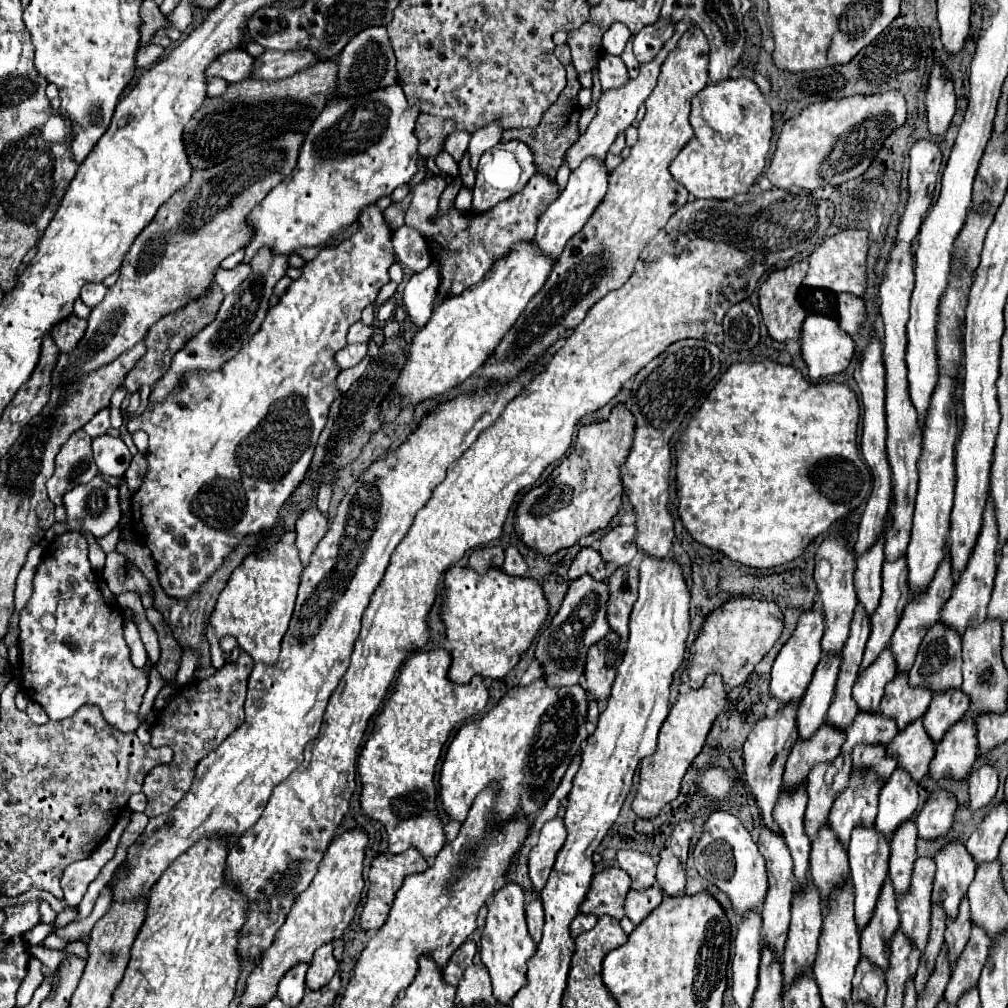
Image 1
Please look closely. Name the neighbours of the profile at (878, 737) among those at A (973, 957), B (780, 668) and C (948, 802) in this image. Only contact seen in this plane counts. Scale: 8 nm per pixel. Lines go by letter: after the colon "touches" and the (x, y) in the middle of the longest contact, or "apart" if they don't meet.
A: apart
B: apart
C: apart

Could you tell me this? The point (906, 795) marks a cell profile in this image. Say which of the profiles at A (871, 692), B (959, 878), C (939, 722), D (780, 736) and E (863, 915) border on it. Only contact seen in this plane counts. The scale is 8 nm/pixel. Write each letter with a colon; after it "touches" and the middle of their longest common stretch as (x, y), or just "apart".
A: apart
B: apart
C: apart
D: apart
E: touches (879, 834)

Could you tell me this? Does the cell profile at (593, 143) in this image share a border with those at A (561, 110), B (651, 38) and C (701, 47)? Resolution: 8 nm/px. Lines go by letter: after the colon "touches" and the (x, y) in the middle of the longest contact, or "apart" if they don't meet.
A: touches (568, 148)
B: touches (662, 48)
C: touches (664, 60)

